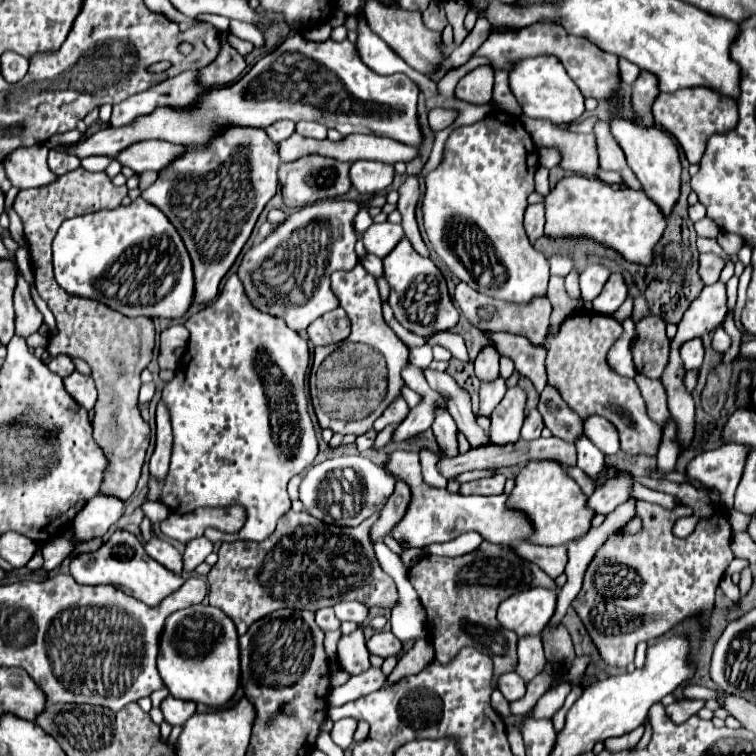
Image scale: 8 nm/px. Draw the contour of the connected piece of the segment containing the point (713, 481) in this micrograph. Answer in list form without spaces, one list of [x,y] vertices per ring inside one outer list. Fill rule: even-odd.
[[[723,444],[721,448],[701,452],[689,462],[685,476],[687,480],[697,480],[707,490],[717,490],[723,508],[731,510],[747,452],[749,448],[741,444]]]

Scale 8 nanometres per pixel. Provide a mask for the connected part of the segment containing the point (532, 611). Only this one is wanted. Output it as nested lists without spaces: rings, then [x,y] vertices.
[[[531,588],[509,596],[497,610],[497,620],[513,630],[519,638],[537,636],[555,612],[557,592],[547,588]]]

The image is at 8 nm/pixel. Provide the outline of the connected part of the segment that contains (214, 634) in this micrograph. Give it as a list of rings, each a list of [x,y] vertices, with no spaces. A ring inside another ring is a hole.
[[[191,606],[173,612],[165,620],[157,658],[159,674],[167,690],[181,700],[201,702],[213,708],[225,706],[239,688],[241,660],[239,660],[239,634],[233,620],[213,606]]]

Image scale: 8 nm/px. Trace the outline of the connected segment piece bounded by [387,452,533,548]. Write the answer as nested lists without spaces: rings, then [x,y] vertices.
[[[415,452],[391,454],[387,468],[397,478],[403,478],[411,486],[413,500],[409,504],[405,518],[399,522],[399,532],[413,548],[425,548],[433,542],[453,540],[453,536],[461,536],[471,530],[479,532],[485,540],[493,544],[517,544],[517,542],[529,540],[529,536],[533,534],[533,522],[527,516],[521,516],[521,512],[507,508],[507,494],[463,496],[463,494],[451,494],[445,488],[439,490],[439,488],[427,486],[421,478],[419,456]]]

